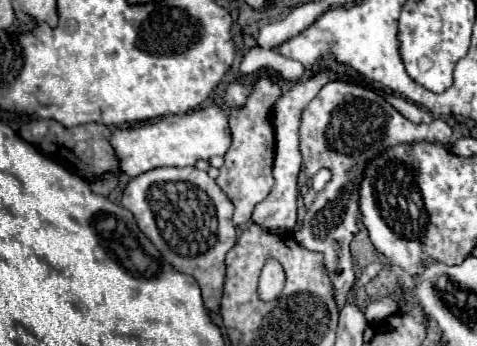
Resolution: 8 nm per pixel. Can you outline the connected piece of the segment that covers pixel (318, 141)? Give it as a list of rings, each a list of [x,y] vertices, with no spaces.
[[[331,80],[301,112],[299,126],[299,150],[307,172],[317,172],[327,166],[333,170],[331,182],[317,194],[311,208],[307,210],[303,224],[293,232],[299,246],[309,252],[319,252],[323,256],[325,270],[329,272],[335,304],[341,310],[347,304],[351,286],[355,282],[355,272],[349,254],[349,242],[359,230],[357,220],[357,182],[371,156],[393,146],[393,142],[441,142],[449,144],[453,130],[443,120],[433,120],[431,124],[415,124],[403,118],[383,96],[377,92],[345,82]]]

